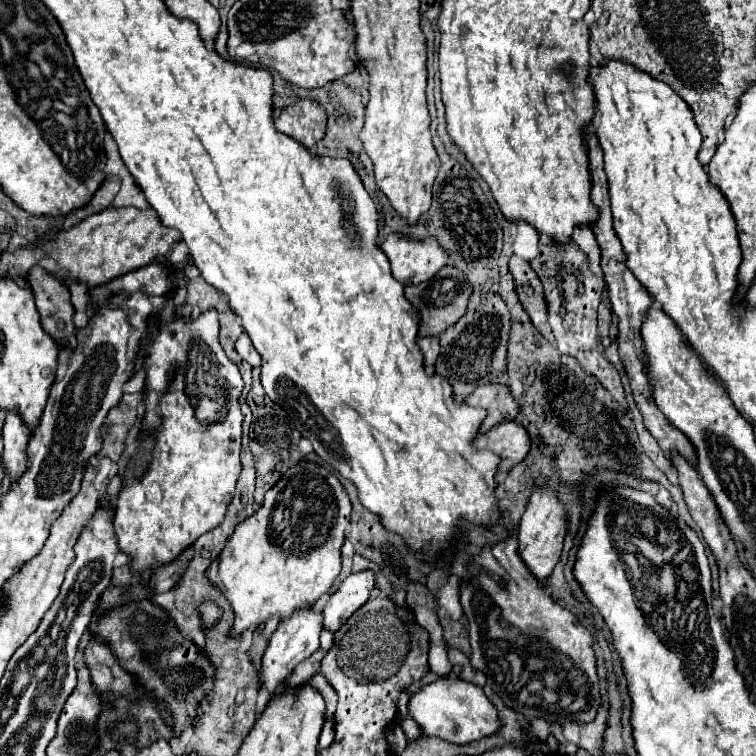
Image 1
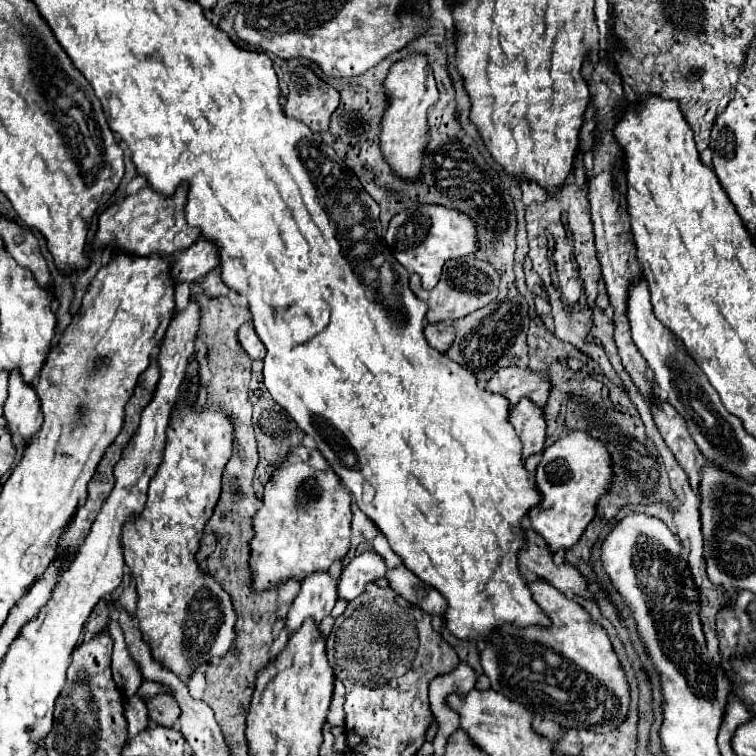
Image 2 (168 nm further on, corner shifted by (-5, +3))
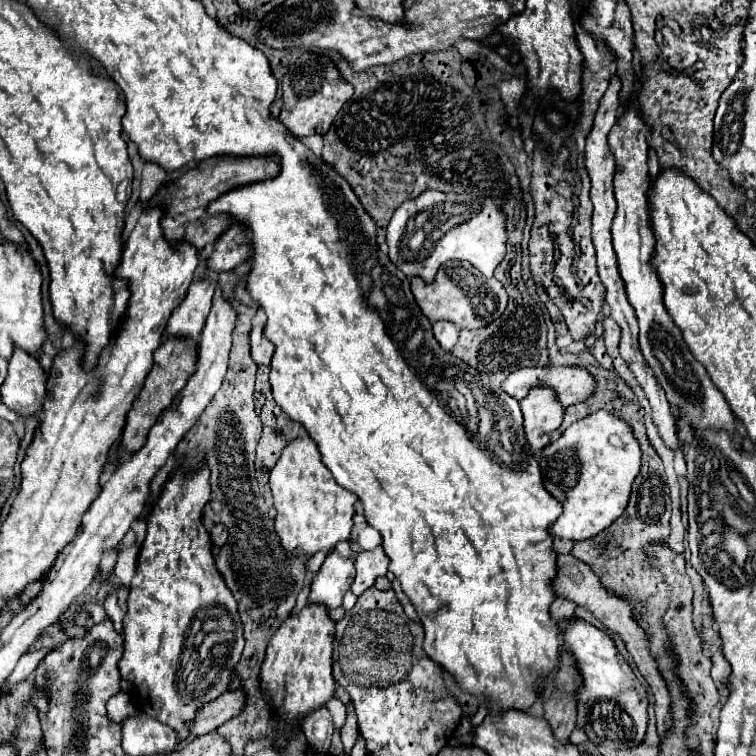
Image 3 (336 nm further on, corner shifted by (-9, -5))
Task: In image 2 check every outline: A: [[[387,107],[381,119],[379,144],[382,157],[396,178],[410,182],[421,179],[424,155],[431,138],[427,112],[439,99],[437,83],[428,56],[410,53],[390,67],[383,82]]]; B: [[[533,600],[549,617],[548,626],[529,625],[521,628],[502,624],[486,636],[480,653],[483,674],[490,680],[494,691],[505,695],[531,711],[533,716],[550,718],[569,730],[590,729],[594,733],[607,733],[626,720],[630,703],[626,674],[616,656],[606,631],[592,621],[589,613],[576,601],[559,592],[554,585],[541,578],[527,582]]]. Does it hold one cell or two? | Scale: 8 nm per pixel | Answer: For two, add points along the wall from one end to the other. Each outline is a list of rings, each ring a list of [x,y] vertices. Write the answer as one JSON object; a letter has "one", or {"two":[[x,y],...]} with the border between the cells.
{"A":"one","B":"one"}

